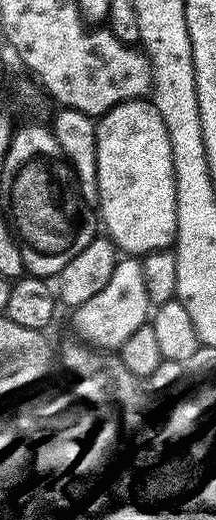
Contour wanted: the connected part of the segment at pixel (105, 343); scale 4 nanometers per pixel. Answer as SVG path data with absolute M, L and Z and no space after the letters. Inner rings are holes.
M126 256L115 265L112 276L92 300L84 300L84 304L73 307L74 330L79 339L97 346L99 350L117 351L120 344L136 328L147 325L152 314L152 303L148 290L144 288L144 272L142 263L137 257Z

